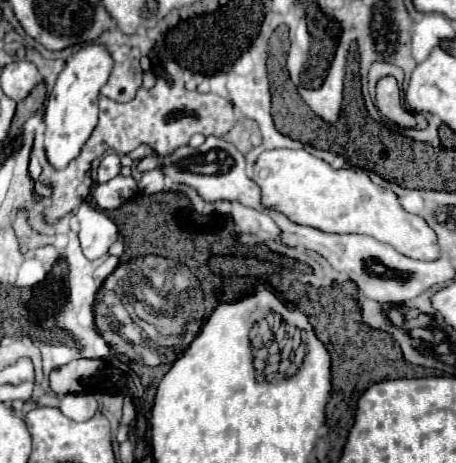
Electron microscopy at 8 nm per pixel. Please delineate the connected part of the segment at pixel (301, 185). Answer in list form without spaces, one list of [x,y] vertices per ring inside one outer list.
[[[272,149],[258,155],[252,167],[252,179],[262,189],[262,205],[286,215],[292,223],[310,225],[326,233],[368,235],[392,245],[410,259],[438,259],[436,233],[422,217],[406,213],[390,189],[374,185],[362,170],[348,166],[340,155],[332,163],[326,163],[304,149]]]

